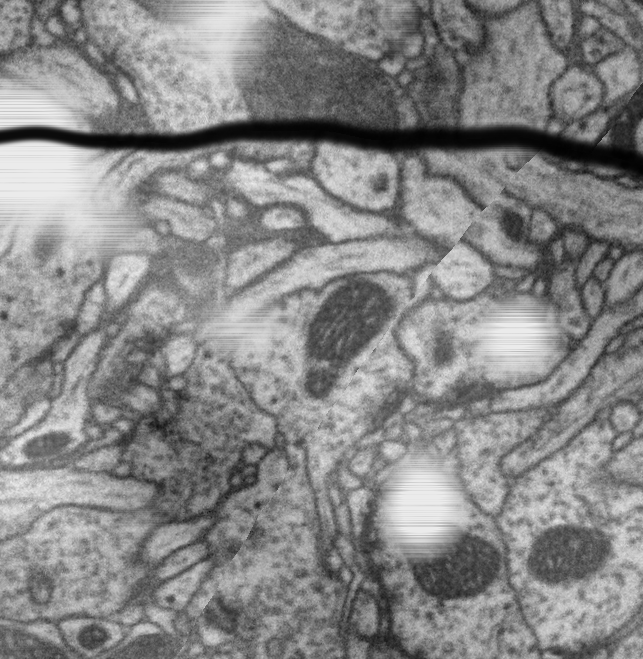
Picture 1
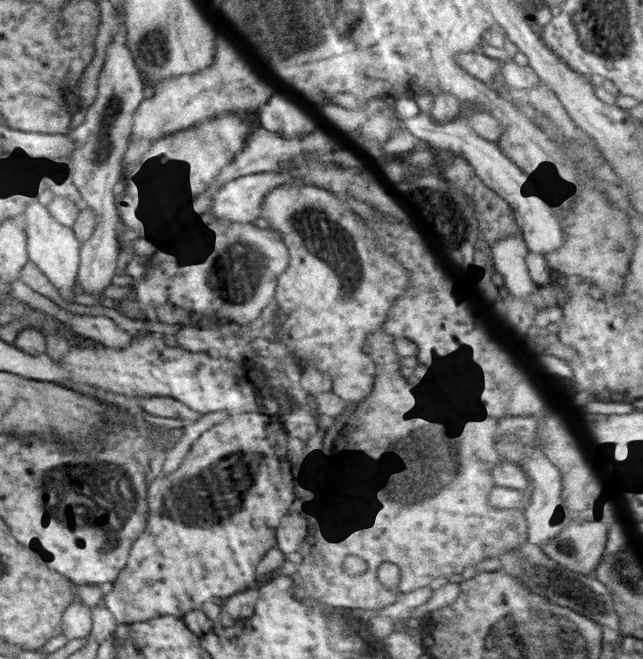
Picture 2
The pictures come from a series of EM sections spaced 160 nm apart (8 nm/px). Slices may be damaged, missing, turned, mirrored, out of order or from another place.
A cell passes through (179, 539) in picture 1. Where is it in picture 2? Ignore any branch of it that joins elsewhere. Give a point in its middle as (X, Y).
(543, 514)

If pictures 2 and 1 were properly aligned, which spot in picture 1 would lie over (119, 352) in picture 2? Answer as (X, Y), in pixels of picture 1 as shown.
(549, 416)

